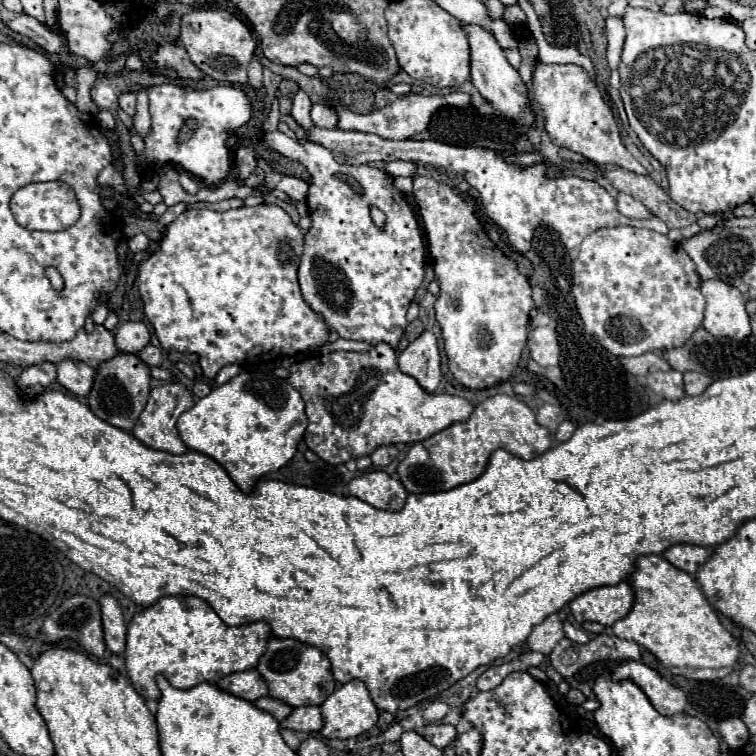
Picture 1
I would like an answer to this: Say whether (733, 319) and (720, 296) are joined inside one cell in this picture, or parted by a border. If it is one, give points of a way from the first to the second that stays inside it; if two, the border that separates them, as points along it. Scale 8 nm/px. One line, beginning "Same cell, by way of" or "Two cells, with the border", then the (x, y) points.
Same cell, by way of (725, 311)

